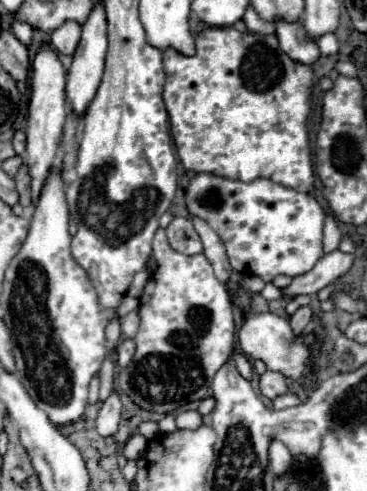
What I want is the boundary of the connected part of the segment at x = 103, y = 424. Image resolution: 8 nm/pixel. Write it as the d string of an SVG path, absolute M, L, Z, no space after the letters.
M113 390L111 396L103 402L99 416L97 416L97 432L101 436L111 436L117 432L117 426L121 422L121 400L117 392Z

